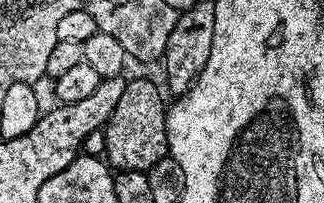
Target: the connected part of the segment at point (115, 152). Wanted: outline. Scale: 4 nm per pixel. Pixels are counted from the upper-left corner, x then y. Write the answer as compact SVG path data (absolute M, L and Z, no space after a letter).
M130 79L126 83L123 95L115 106L115 114L111 114L104 126L106 148L103 156L110 169L148 172L151 166L155 166L155 162L167 155L167 100L165 104L161 97L162 89L158 88L149 80Z

